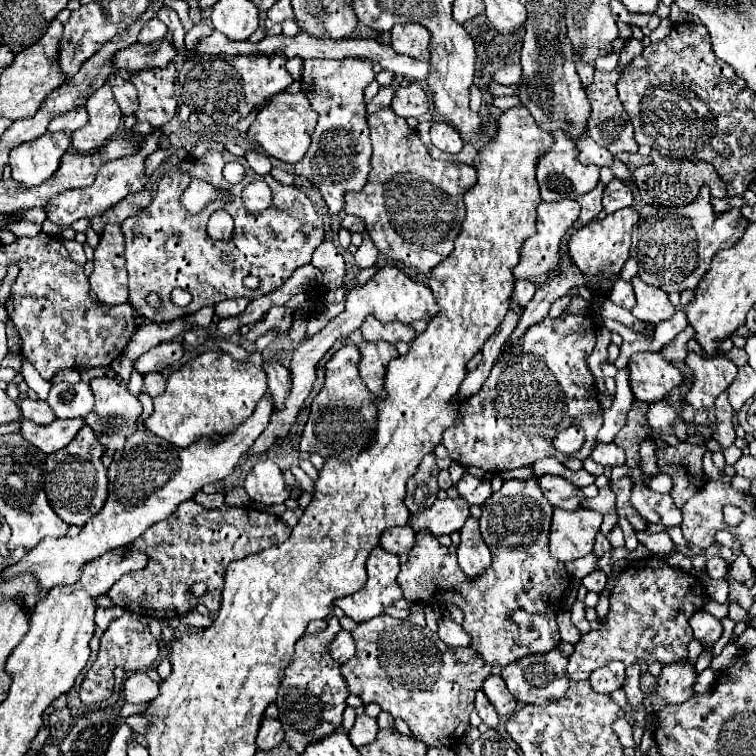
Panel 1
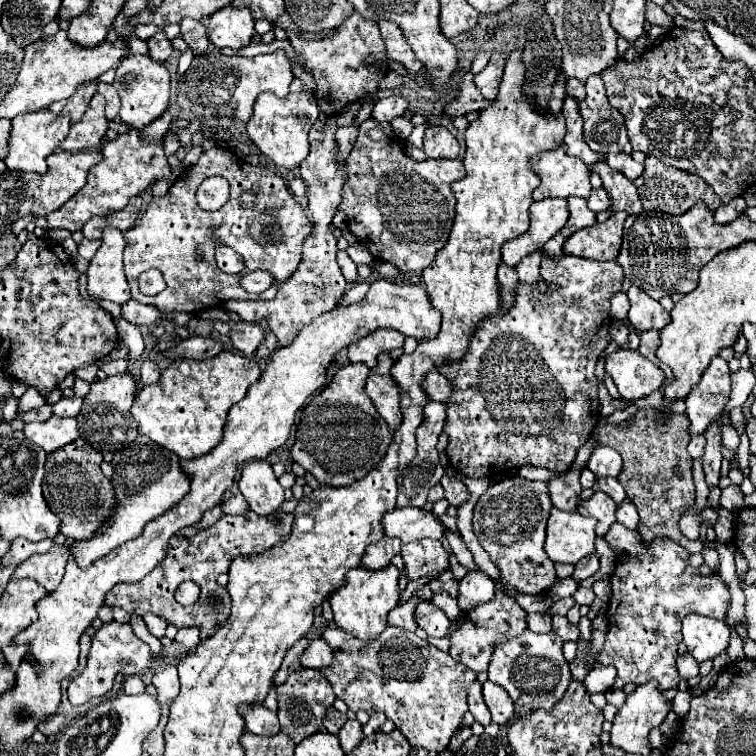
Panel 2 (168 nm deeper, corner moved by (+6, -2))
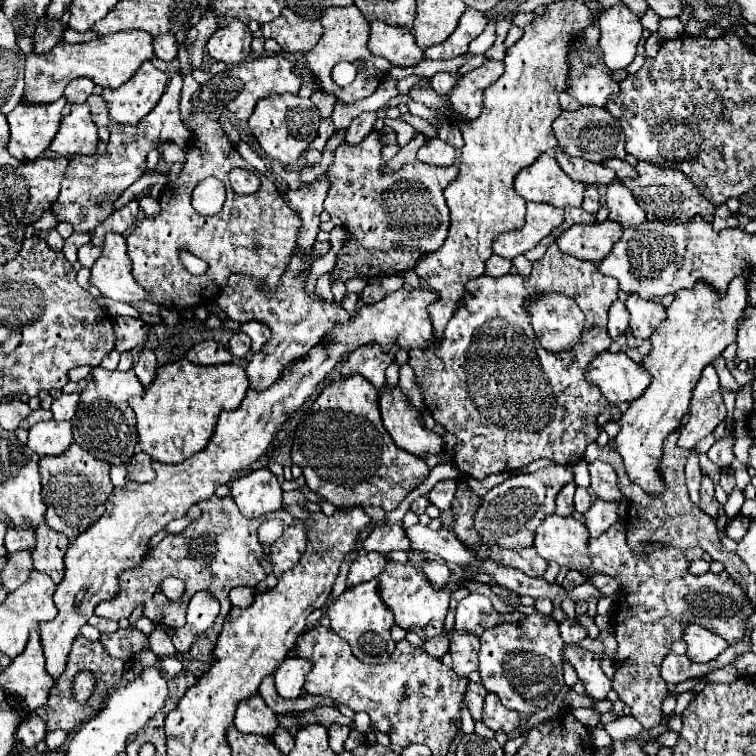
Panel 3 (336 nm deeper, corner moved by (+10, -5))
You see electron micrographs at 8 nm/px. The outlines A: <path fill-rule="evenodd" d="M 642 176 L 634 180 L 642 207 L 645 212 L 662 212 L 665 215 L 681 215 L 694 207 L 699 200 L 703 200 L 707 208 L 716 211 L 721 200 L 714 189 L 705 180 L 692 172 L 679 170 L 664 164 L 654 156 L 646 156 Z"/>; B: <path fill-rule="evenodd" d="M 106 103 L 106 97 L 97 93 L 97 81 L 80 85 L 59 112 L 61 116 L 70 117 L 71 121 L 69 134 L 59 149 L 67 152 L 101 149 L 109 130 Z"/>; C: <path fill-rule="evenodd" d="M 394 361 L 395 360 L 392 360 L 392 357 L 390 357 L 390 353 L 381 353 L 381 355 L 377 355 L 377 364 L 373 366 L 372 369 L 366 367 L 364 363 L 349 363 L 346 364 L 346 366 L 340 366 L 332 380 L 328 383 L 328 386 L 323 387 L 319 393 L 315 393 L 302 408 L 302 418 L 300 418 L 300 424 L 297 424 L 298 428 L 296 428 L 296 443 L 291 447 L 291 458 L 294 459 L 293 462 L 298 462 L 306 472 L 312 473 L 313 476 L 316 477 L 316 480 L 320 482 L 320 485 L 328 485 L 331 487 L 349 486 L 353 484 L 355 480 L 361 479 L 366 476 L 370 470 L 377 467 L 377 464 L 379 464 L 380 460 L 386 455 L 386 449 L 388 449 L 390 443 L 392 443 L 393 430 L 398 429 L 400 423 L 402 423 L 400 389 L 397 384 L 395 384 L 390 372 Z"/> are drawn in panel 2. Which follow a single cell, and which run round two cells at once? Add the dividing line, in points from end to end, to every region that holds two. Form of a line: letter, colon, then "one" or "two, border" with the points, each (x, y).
A: one
B: two, border (96, 93), (90, 98), (81, 118), (71, 123)
C: two, border (370, 368), (364, 382), (363, 392), (392, 431)

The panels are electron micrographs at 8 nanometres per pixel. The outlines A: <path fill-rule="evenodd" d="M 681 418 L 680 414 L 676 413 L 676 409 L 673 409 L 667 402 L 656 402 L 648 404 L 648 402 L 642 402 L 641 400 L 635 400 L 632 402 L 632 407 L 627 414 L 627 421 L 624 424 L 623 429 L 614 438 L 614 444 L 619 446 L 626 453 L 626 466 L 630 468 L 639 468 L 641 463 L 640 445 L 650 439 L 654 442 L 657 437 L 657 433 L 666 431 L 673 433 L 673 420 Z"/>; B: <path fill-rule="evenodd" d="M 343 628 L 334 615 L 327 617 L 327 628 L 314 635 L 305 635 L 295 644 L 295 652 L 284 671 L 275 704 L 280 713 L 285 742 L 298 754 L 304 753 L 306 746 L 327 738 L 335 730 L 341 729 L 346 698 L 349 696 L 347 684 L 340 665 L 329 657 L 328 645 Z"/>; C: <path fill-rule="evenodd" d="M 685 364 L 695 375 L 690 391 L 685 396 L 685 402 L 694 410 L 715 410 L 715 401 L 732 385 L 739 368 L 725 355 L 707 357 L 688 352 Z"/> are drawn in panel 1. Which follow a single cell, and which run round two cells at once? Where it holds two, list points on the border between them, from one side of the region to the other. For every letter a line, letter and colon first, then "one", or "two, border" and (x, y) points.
A: two, border (650, 404), (647, 409), (646, 419), (648, 425), (656, 434)
B: one
C: one

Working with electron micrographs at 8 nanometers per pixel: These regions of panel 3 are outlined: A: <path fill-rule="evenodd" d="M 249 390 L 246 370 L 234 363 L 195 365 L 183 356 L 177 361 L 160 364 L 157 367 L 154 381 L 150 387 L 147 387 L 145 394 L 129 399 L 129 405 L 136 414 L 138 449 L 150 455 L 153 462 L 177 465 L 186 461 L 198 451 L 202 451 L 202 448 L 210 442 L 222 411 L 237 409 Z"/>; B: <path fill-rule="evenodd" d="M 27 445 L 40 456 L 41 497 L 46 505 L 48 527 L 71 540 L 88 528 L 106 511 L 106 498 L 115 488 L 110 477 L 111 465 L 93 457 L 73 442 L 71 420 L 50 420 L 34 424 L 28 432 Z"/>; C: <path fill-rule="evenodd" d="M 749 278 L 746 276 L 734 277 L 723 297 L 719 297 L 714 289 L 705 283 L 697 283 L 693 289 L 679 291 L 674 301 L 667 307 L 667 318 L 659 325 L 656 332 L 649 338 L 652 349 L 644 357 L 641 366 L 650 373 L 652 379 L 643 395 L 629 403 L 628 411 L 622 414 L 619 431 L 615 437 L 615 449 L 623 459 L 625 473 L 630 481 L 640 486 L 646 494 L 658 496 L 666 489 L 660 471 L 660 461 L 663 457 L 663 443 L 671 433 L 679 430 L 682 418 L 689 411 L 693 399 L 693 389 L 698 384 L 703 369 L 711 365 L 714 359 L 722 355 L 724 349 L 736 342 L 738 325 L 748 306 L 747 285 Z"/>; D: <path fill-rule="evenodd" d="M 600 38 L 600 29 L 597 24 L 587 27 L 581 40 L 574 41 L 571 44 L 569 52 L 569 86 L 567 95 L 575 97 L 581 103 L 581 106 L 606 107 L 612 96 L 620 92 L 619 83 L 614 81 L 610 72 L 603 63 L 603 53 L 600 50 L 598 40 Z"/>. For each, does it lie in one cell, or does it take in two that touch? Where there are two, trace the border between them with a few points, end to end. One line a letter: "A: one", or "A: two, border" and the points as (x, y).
A: one
B: two, border (73, 442), (59, 454), (43, 456), (41, 458)
C: one
D: one

